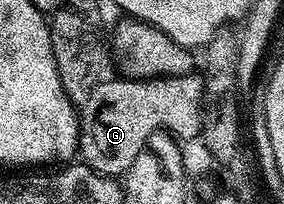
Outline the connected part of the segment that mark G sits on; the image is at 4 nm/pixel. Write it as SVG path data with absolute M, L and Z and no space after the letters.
M160 79L123 80L101 80L82 109L79 156L89 169L113 179L127 173L134 159L145 152L150 135L161 128L170 92L169 86Z

